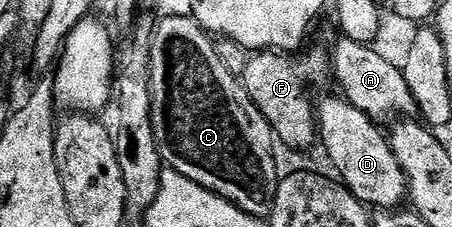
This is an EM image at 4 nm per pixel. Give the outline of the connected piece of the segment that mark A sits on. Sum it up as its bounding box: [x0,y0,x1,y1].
[332,36,419,124]

